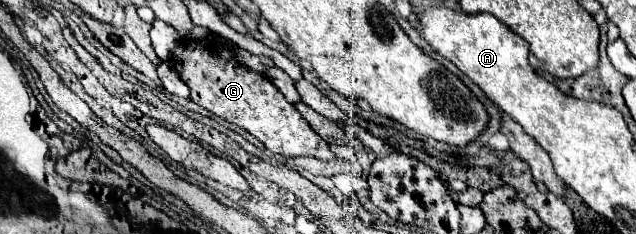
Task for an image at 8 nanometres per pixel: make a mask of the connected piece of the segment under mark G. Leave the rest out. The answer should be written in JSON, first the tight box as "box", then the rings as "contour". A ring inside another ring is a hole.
{"box":[170,39,336,161],"contour":[[[184,39],[174,49],[170,65],[176,69],[180,79],[190,87],[192,91],[190,99],[194,103],[250,131],[272,153],[278,153],[282,157],[316,157],[322,161],[336,159],[330,147],[322,143],[318,135],[314,135],[306,119],[302,119],[302,115],[294,111],[294,105],[286,101],[286,97],[274,87],[274,83],[268,77],[242,67],[234,59],[234,53],[227,47],[219,44],[217,46],[212,41],[209,46],[205,42]],[[308,141],[312,145],[308,145]]]}

